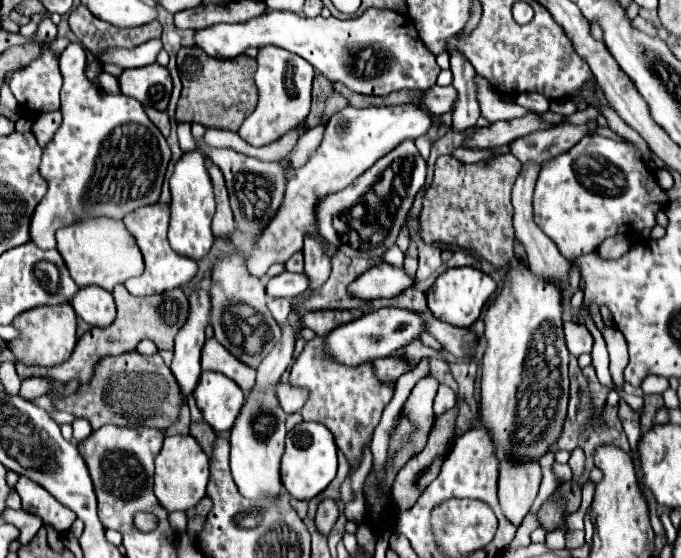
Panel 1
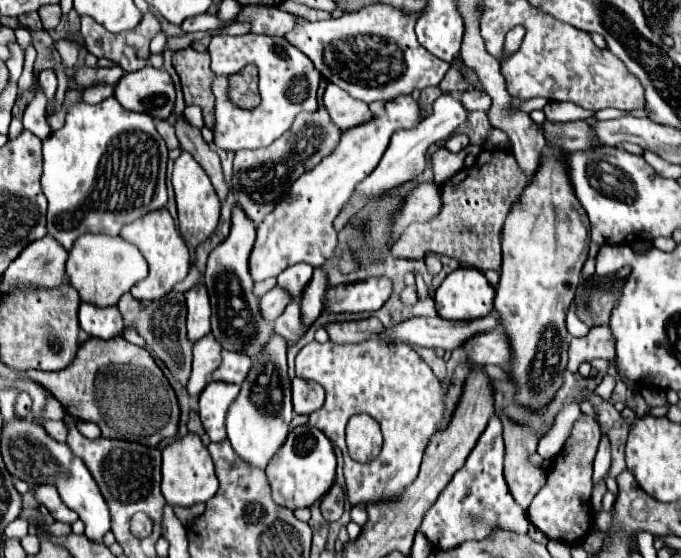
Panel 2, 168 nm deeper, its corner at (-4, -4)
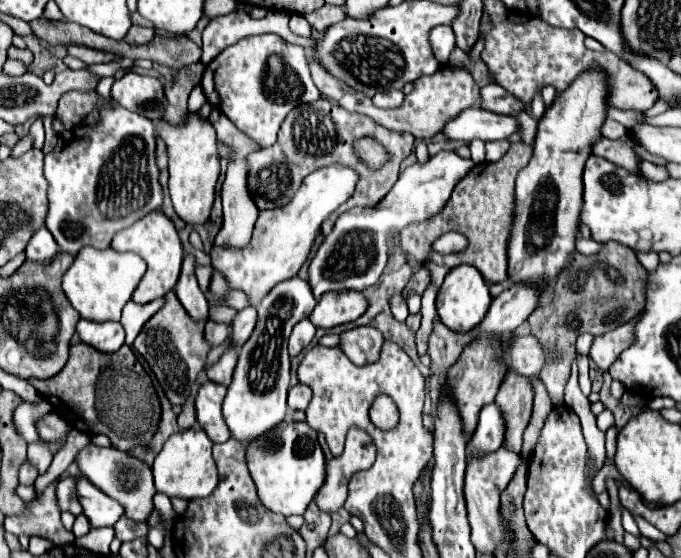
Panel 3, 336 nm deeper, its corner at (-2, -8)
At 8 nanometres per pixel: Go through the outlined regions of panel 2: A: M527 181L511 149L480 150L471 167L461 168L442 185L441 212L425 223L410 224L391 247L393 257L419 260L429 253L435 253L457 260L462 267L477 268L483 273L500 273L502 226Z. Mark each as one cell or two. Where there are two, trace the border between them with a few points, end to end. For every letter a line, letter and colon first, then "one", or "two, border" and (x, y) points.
A: one

